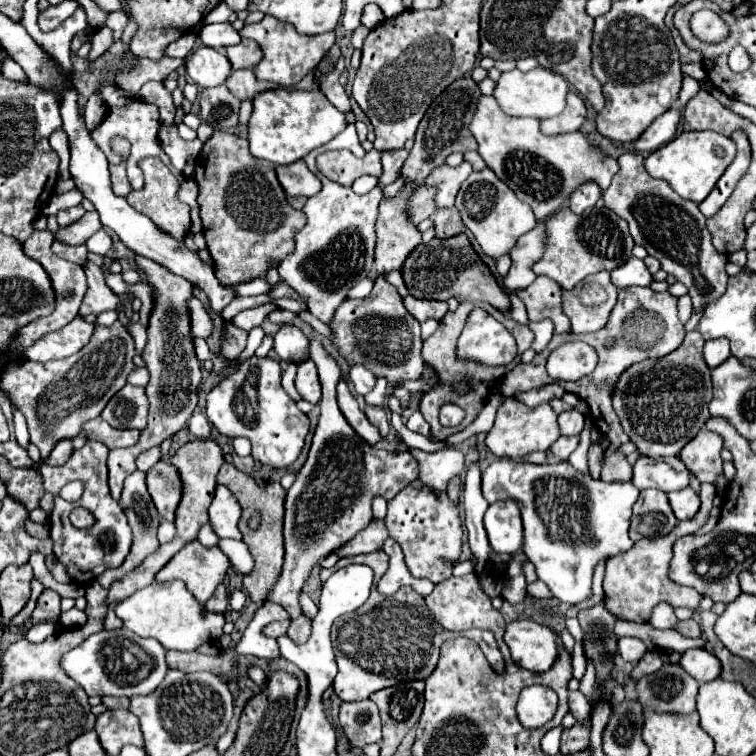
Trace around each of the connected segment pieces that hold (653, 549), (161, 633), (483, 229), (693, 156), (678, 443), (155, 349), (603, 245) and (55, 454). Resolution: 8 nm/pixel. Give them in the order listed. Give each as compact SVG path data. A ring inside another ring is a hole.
M703 484L701 486L701 508L695 518L687 522L679 522L675 530L665 538L643 538L635 542L631 552L609 558L605 578L603 578L603 590L605 590L605 604L611 614L615 614L617 618L629 620L629 622L649 622L651 610L659 602L669 602L671 606L687 606L691 610L699 606L701 602L699 592L679 586L667 578L667 562L671 562L671 544L675 544L679 536L697 532L707 522L711 506L713 506L713 498L715 498L715 488L711 484Z
M153 582L151 586L135 592L133 596L125 598L117 608L115 614L123 620L125 628L133 630L143 638L159 640L167 650L197 650L201 644L217 642L223 634L225 618L219 612L209 612L201 606L195 596L185 588L183 582Z
M485 168L483 172L473 172L463 182L455 206L463 214L463 224L473 232L481 250L495 260L503 254L509 254L519 236L533 230L537 224L537 218L533 216L531 208L523 204L519 198L515 198L507 184L503 184L489 168Z
M695 130L695 132L681 132L675 140L665 144L663 148L655 150L651 156L645 158L645 170L653 178L663 178L669 186L685 200L703 202L709 192L713 190L715 182L723 176L727 166L735 158L735 142L729 136L711 132L711 130Z
M699 330L687 332L683 344L669 356L635 362L619 376L615 392L611 394L613 408L625 434L643 456L679 456L681 448L693 440L707 422L707 404L711 402L711 370L703 360L703 344L705 340Z
M137 256L135 262L147 274L149 284L153 284L157 288L157 294L155 294L157 302L151 312L151 320L149 320L149 328L147 328L149 342L141 354L151 372L151 380L147 384L147 398L149 398L151 408L149 408L149 424L141 432L139 444L131 446L131 448L119 448L119 450L109 452L109 458L107 458L109 488L111 488L111 496L115 500L119 500L119 496L121 496L123 480L131 472L135 472L135 458L143 450L149 450L151 446L161 444L167 436L185 428L187 420L191 418L191 414L197 406L195 390L199 388L199 382L203 378L201 362L197 360L197 356L193 352L193 344L189 340L189 312L185 306L185 300L189 300L193 296L193 286L187 284L185 280L179 280L179 276L171 276L171 272L167 272L165 268L159 268L159 264L153 264L153 260L143 260L141 256Z
M561 208L555 216L545 220L547 224L547 248L543 256L533 264L533 272L555 280L563 290L575 288L587 276L601 270L615 270L631 258L633 238L627 222L607 208L587 208L583 214L573 214L569 208Z
M61 440L59 446L55 446L47 458L39 460L39 464L47 462L47 464L53 464L53 466L60 466L69 460L69 456L71 456L71 440Z

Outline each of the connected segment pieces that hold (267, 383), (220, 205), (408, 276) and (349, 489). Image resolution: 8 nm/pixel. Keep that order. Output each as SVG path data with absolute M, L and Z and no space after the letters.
M251 358L229 378L221 380L207 394L207 416L219 434L229 438L249 438L257 464L269 464L273 468L291 466L301 454L303 440L309 432L309 418L297 410L295 402L281 388L281 368L279 362L271 358Z
M215 130L213 136L203 144L203 150L195 160L193 178L199 184L203 234L207 238L207 248L215 264L215 276L223 286L227 286L227 282L235 286L239 282L265 276L267 270L279 266L291 254L291 250L295 250L293 238L303 228L305 216L301 210L295 210L287 204L287 196L275 176L275 166L267 160L259 160L251 156L249 142L245 138Z
M465 234L441 240L433 238L429 244L419 244L403 262L401 274L409 294L415 298L457 298L459 302L489 302L495 308L509 314L509 296L497 284L489 268L481 262Z
M311 340L311 360L317 364L319 380L323 386L321 416L309 450L305 466L299 470L295 484L287 490L285 500L285 564L283 570L267 594L265 600L281 604L291 618L301 616L299 596L315 564L327 558L331 552L347 544L355 534L365 530L371 520L371 502L375 496L383 496L387 502L393 500L411 480L419 478L417 462L409 452L387 452L363 444L355 430L343 420L337 408L335 388L341 380L337 362L325 352L325 348Z

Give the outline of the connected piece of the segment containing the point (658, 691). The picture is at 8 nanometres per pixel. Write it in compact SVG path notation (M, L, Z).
M665 664L661 670L643 676L637 684L637 698L645 710L691 714L699 684L677 664Z

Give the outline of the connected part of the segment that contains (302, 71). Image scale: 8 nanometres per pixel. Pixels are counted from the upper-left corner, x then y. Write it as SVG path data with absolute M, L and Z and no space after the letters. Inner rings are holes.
M269 14L261 22L257 22L257 24L245 24L239 32L241 32L243 38L255 40L263 48L263 60L255 68L257 80L275 82L279 86L293 86L299 80L303 80L305 74L311 72L321 62L323 54L335 42L335 32L333 30L325 32L325 34L315 34L315 36L297 34L293 24L281 22L281 20L277 20L275 16L269 16ZM297 70L299 70L299 74L297 74Z

